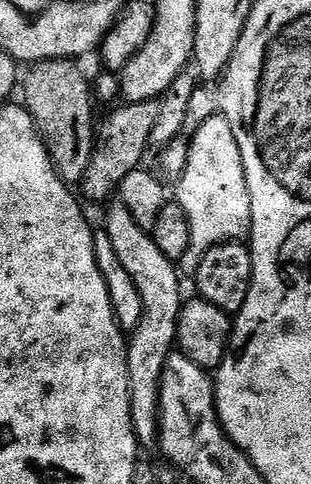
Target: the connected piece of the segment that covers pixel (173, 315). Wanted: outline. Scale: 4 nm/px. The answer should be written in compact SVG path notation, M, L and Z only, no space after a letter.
M115 200L106 207L107 223L105 229L109 236L109 241L113 244L113 252L117 252L117 260L121 260L121 265L125 268L125 272L129 272L129 276L133 276L133 284L137 284L137 292L141 292L141 324L137 324L137 328L129 335L127 342L127 371L129 372L129 396L131 397L131 419L133 420L133 428L135 436L139 439L140 447L156 445L159 438L159 389L161 388L161 376L165 372L165 364L167 358L177 346L177 328L179 327L179 313L183 311L185 295L179 287L179 274L176 263L170 262L165 256L165 252L161 252L161 248L157 248L157 244L151 238L148 231L141 228L141 224L137 224L137 220L133 220L133 216L129 216L129 208L125 208L125 204Z

